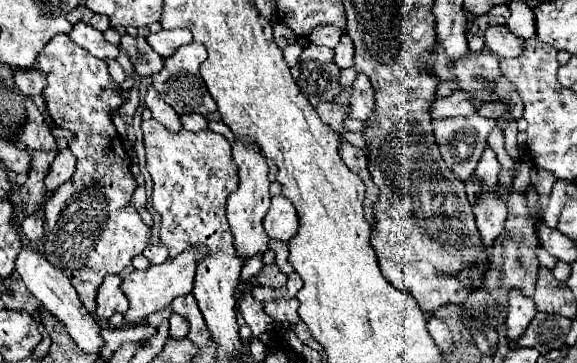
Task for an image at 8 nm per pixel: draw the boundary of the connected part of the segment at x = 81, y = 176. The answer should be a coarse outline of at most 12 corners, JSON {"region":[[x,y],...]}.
{"region":[[59,34],[44,101],[76,137],[44,255],[88,313],[150,241],[106,61]]}

